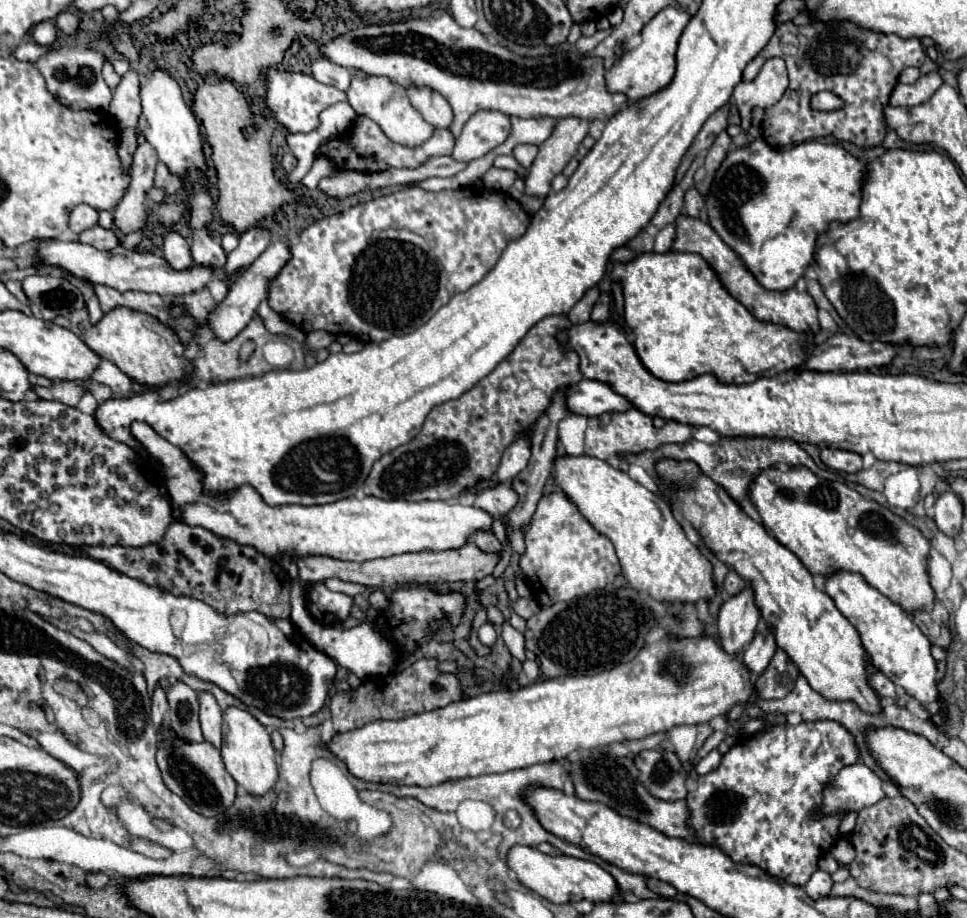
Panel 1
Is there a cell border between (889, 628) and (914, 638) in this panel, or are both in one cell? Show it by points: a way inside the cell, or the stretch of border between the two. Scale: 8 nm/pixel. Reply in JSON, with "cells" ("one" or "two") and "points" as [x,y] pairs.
{"cells":"one","points":[[902,635]]}

